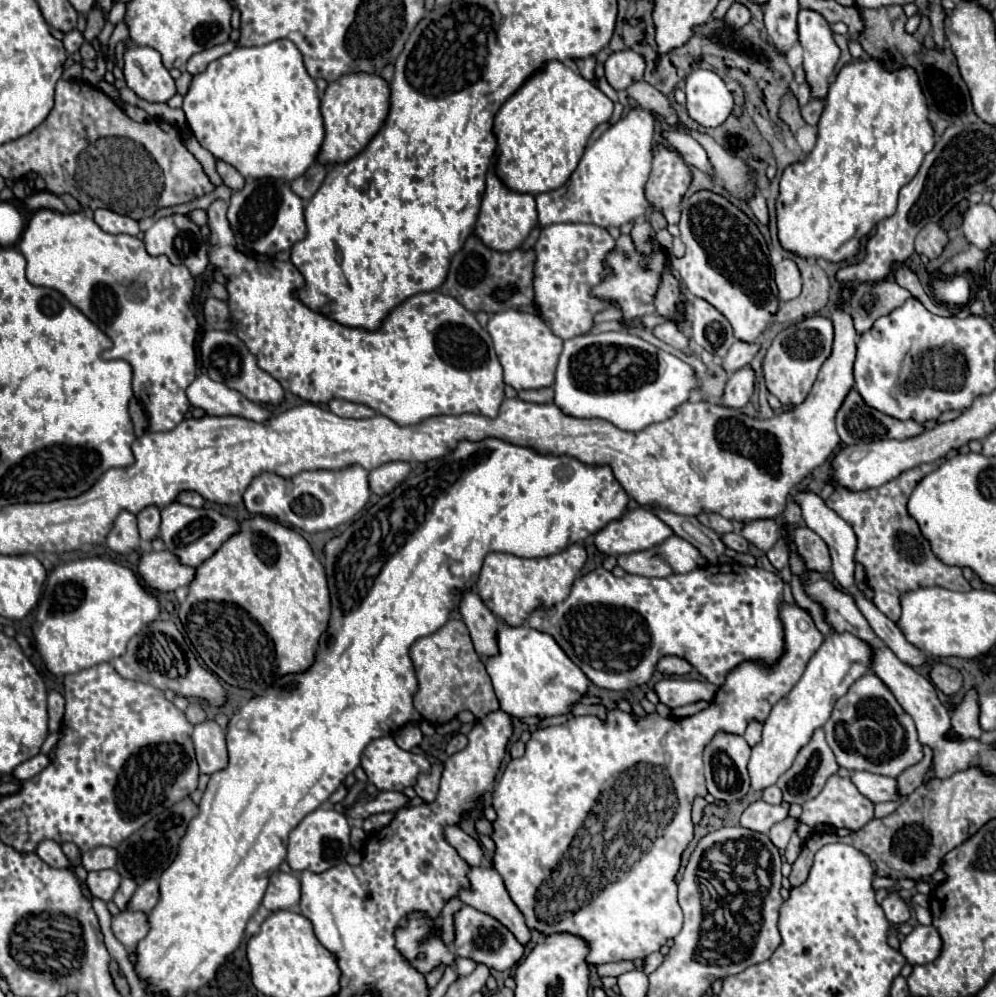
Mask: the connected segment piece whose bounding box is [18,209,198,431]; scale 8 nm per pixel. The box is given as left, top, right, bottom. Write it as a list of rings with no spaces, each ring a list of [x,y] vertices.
[[[40,209],[28,221],[20,239],[20,251],[26,257],[26,277],[32,285],[50,287],[60,291],[74,307],[78,307],[92,323],[96,323],[110,339],[112,349],[104,351],[104,359],[124,359],[134,369],[132,389],[136,399],[148,413],[148,431],[170,431],[190,407],[186,397],[188,385],[196,379],[196,335],[198,321],[190,309],[196,289],[196,277],[184,265],[172,265],[168,257],[152,257],[142,239],[132,235],[110,235],[102,231],[94,219],[82,213],[56,213]]]

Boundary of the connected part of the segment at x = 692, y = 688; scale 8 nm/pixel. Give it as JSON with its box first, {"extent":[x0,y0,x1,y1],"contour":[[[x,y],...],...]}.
{"extent":[654,677,718,707],"contour":[[[670,677],[670,679],[662,679],[654,685],[658,697],[662,703],[666,703],[668,707],[682,707],[694,701],[712,701],[718,687],[706,681],[692,681],[692,679],[678,679],[678,677]]]}

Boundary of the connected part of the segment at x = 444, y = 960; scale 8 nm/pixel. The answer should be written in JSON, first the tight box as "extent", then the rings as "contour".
{"extent":[394,913,456,975],"contour":[[[408,913],[406,925],[398,927],[394,933],[396,949],[422,975],[428,975],[442,965],[456,965],[456,955],[452,947],[448,947],[436,933],[438,925],[440,921],[428,917],[426,913]]]}

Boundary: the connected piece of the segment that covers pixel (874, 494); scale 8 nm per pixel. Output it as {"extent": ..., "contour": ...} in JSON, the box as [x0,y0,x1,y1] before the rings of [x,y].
{"extent":[826,463,970,621],"contour":[[[936,463],[918,465],[876,489],[848,491],[840,487],[826,501],[826,505],[832,511],[836,511],[854,529],[858,537],[856,561],[866,567],[866,579],[870,589],[874,591],[874,603],[886,617],[894,621],[900,617],[898,597],[904,591],[920,587],[936,587],[936,585],[954,587],[954,591],[970,589],[968,581],[962,577],[960,567],[948,567],[932,555],[928,541],[920,535],[916,521],[906,511],[906,501],[916,483],[936,467],[938,467]]]}

